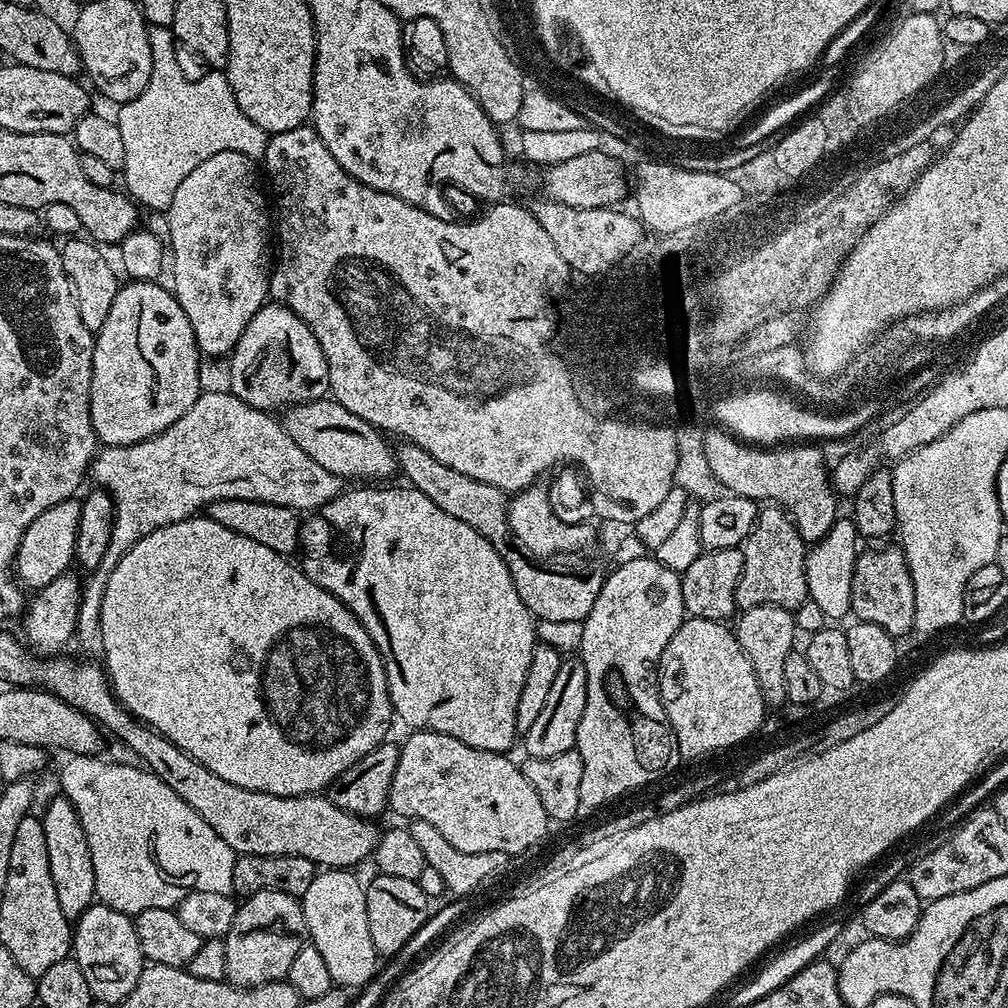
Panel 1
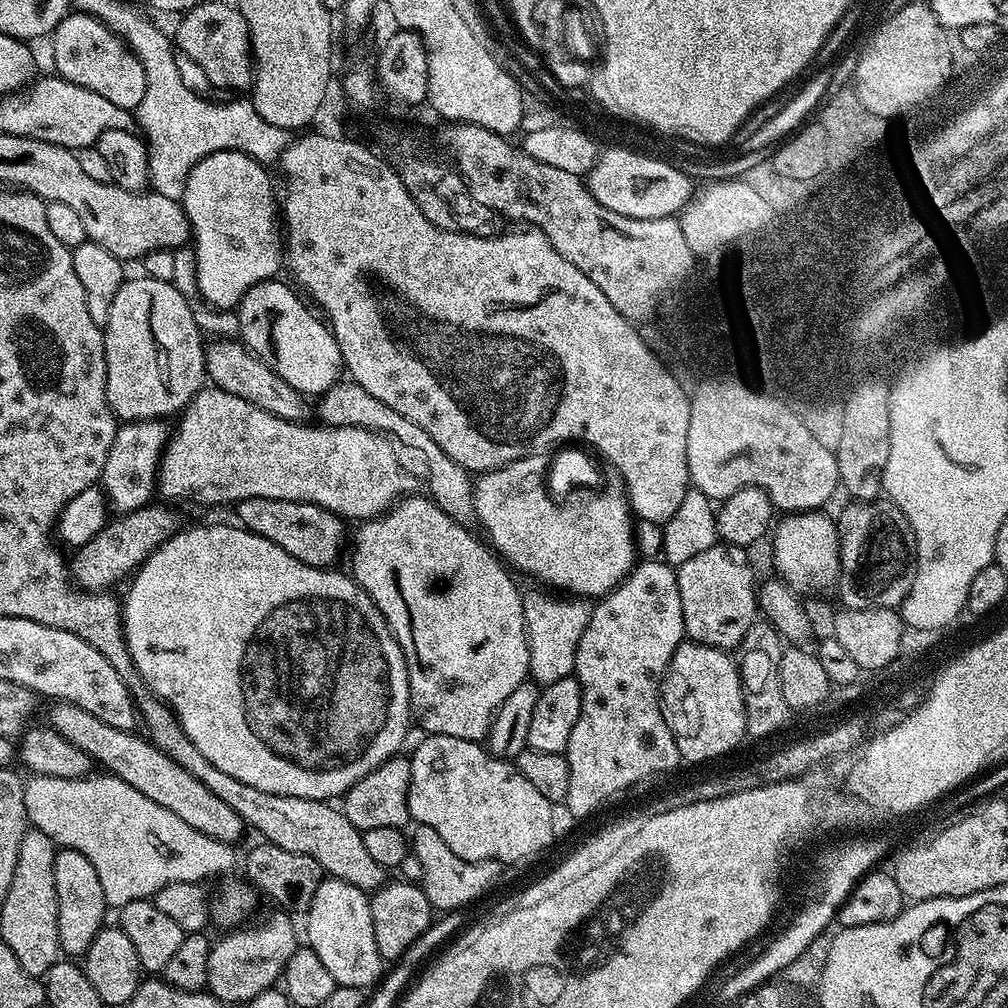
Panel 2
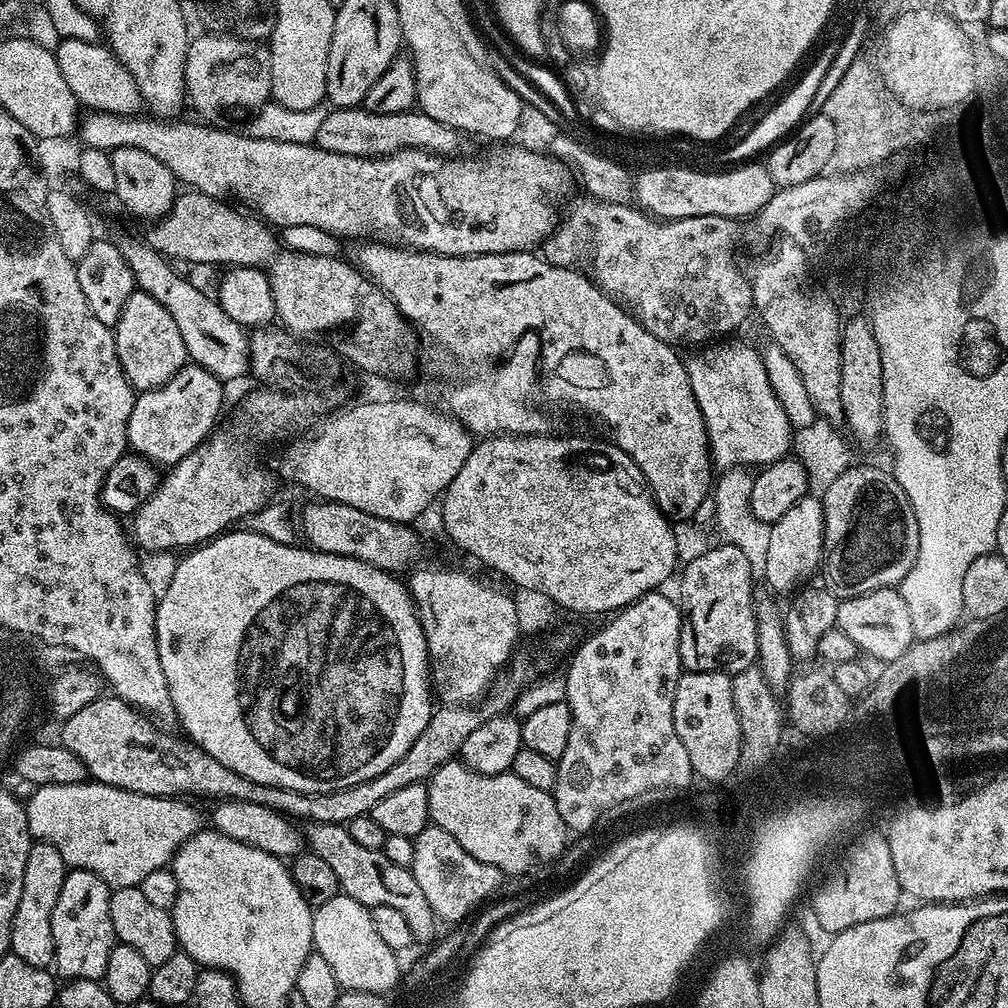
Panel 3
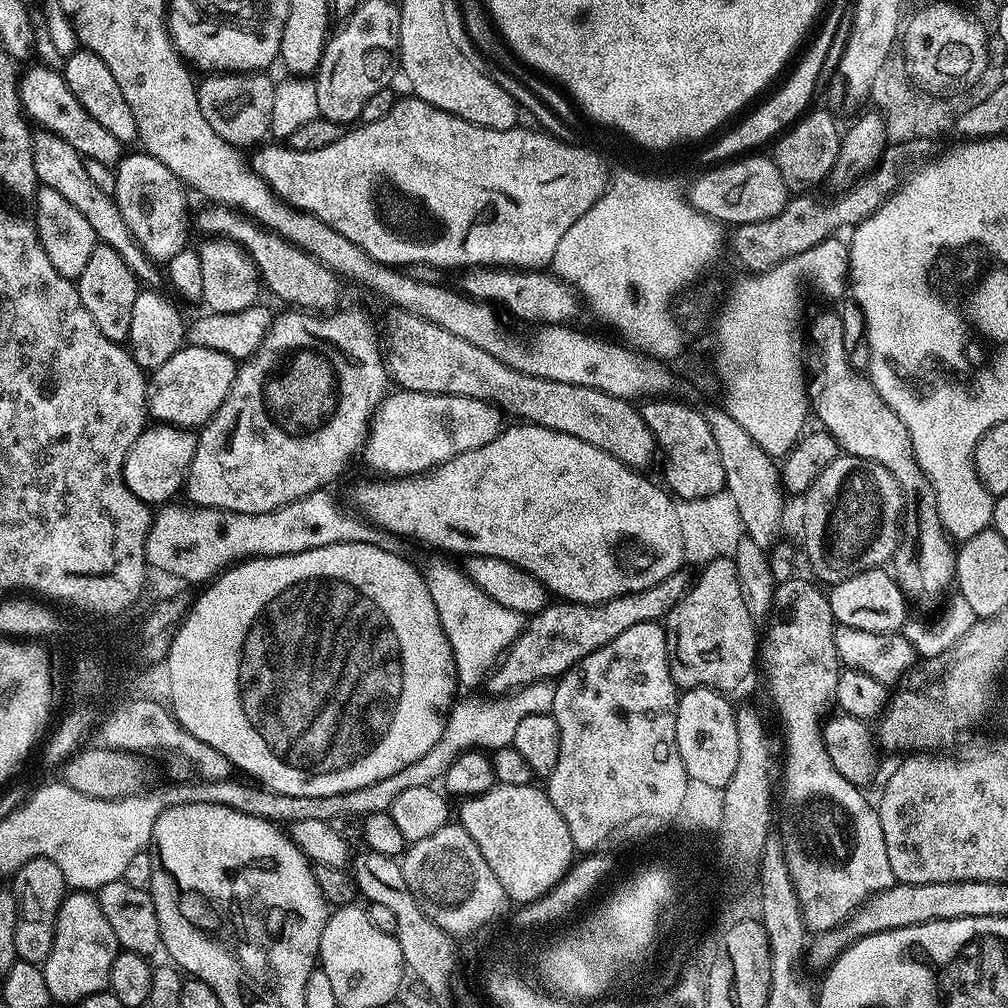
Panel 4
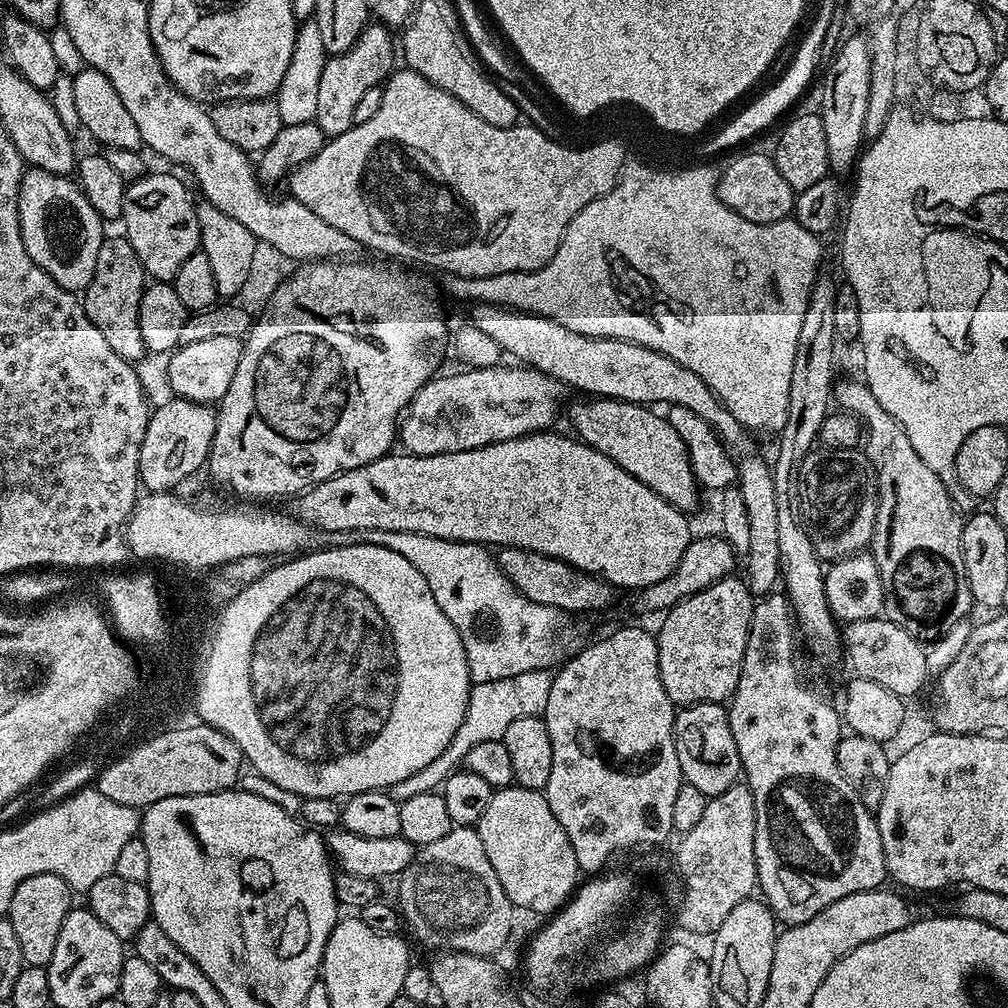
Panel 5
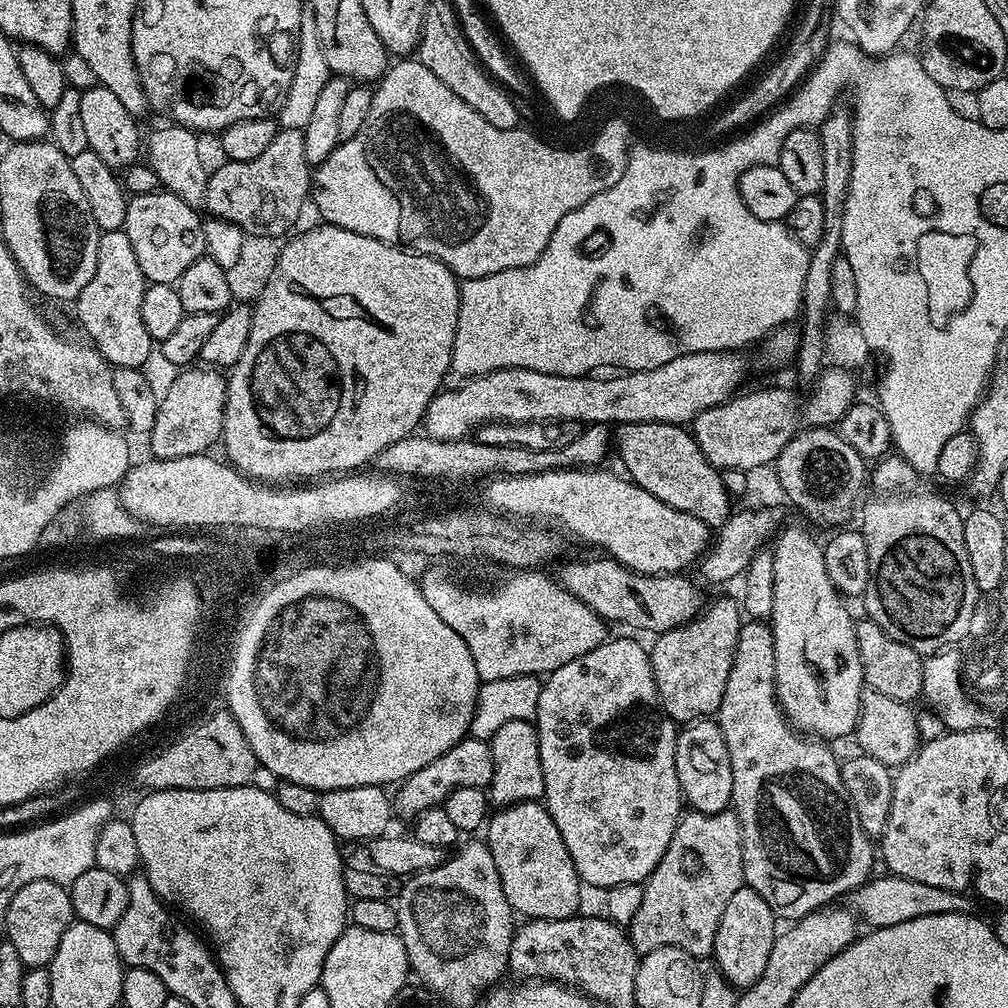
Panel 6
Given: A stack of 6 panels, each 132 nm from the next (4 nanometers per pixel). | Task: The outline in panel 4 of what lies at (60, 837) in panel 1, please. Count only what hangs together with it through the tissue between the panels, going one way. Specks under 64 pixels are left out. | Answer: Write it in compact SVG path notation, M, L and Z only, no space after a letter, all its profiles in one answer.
M88 890L69 891L58 910L50 958L42 965L53 1001L57 1005L76 1006L82 998L105 991L110 982L110 966L114 966L119 951L118 938L114 938L114 930L110 922L106 922L106 914L102 914L102 906L95 895Z

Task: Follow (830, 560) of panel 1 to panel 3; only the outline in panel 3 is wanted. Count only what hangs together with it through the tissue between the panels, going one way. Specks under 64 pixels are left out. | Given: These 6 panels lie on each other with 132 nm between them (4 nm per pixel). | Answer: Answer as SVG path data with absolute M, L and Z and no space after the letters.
M813 496L797 502L770 526L770 543L766 554L764 579L778 592L791 593L801 587L805 578L819 569L823 561L824 508L823 503Z

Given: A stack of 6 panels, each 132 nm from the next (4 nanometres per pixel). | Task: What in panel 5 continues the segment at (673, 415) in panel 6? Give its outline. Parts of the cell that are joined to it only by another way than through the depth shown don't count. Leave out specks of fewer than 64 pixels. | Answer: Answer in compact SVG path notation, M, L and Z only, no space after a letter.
M531 366L468 368L453 376L437 375L418 390L398 424L403 451L413 456L441 456L501 444L553 427L566 385Z

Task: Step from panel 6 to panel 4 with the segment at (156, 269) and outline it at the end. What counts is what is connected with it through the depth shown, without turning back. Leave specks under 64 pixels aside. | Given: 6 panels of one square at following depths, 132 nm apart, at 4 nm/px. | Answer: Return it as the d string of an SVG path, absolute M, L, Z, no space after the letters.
M137 150L133 156L125 155L120 163L115 165L116 190L114 199L118 210L122 210L122 218L126 218L126 226L132 237L141 244L144 252L157 262L167 262L171 256L178 254L184 247L190 232L190 212L188 216L188 200L184 197L185 185L158 158L149 156L143 150Z

